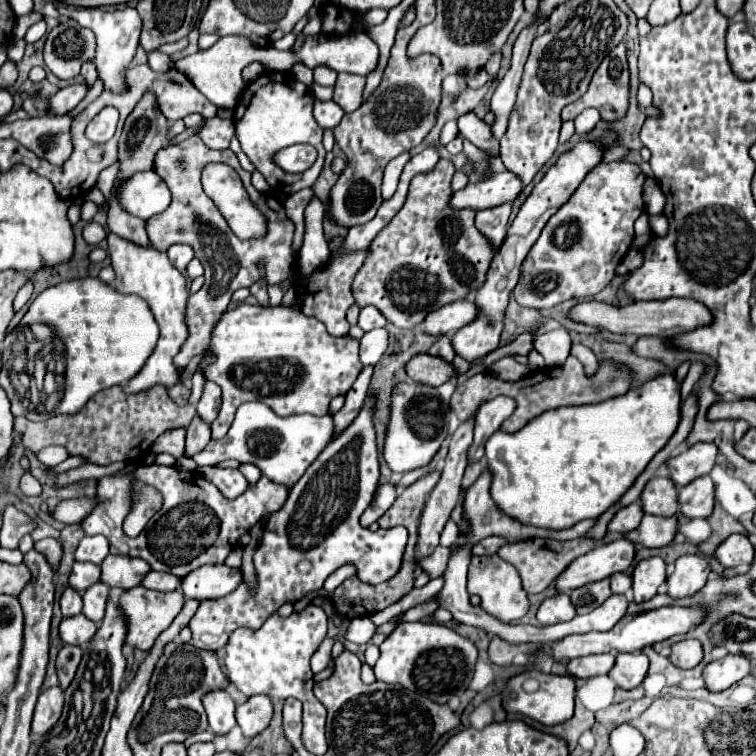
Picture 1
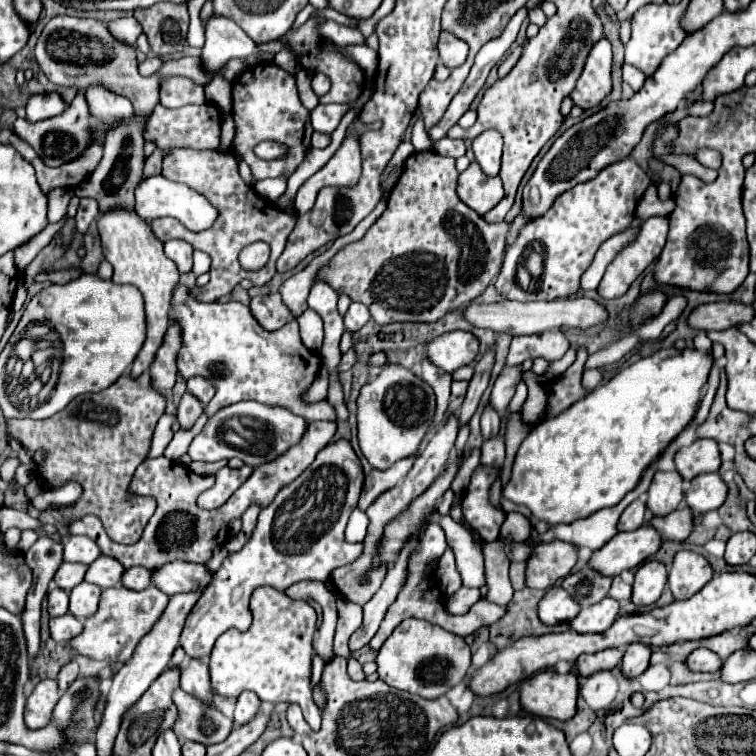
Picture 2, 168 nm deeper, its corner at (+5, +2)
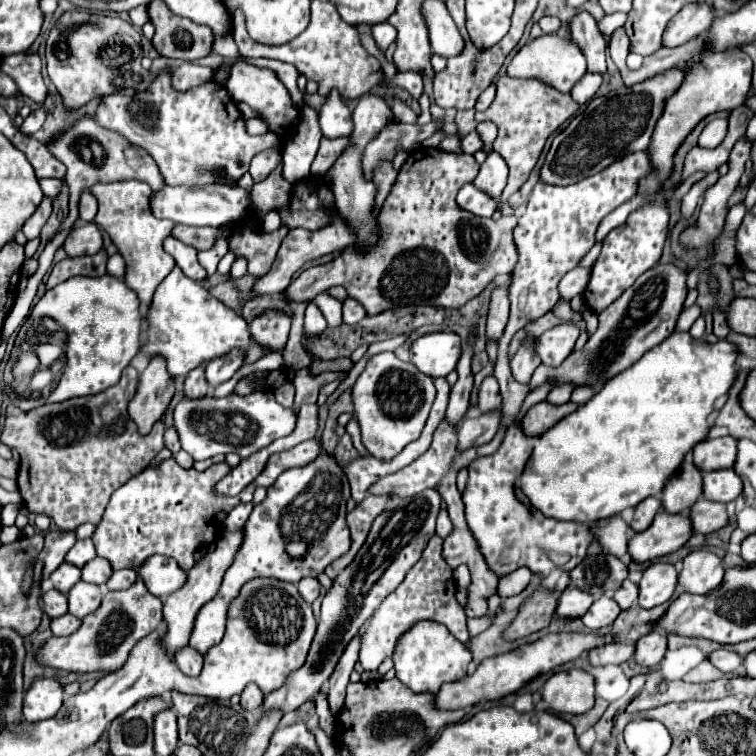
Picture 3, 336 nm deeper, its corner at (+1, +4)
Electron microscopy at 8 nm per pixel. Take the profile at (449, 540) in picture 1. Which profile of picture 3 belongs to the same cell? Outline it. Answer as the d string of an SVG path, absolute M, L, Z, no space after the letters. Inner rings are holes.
M434 535L426 549L422 551L420 561L406 573L404 581L396 587L394 593L390 593L382 605L374 611L372 621L364 627L364 637L362 637L362 647L360 647L360 663L366 671L374 671L380 667L380 663L386 657L392 657L394 645L402 631L412 627L412 623L422 621L422 619L432 619L450 629L450 633L462 641L468 643L468 617L464 609L456 603L456 585L452 583L452 569L442 557L442 539Z

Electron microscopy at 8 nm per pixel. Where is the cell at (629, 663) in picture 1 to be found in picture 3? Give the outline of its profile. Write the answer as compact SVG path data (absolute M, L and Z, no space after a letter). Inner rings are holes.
M650 633L636 641L634 661L642 667L654 667L664 657L664 651L666 651L666 637L658 633Z

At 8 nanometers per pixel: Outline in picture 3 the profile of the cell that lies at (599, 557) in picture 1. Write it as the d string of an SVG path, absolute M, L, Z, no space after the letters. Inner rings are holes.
M660 509L646 531L632 535L628 541L628 553L634 563L644 563L678 551L690 535L692 527L688 515L668 515Z

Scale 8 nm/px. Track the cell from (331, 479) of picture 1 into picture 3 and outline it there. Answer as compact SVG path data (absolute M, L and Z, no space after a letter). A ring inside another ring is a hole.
M328 453L318 455L306 467L296 467L296 469L284 471L274 481L274 485L268 487L266 499L260 505L256 505L254 511L250 513L250 517L248 517L248 521L244 525L244 541L242 541L238 553L234 555L232 565L224 573L224 581L222 581L222 587L220 587L218 595L212 601L208 601L206 605L202 605L202 609L198 611L198 617L194 621L190 647L200 651L202 655L206 655L210 647L214 647L214 645L218 645L222 641L222 637L226 633L228 607L238 597L242 585L248 583L250 579L274 577L274 579L280 579L280 581L298 583L302 577L318 577L320 573L324 573L324 569L332 561L346 555L350 551L350 545L352 545L350 529L346 525L346 513L348 513L346 503L348 503L350 497L352 497L350 495L350 483L348 483L348 477L346 477L344 469Z

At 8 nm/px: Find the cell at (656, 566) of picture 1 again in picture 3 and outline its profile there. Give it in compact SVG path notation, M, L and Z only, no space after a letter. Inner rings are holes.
M652 563L640 581L640 607L650 609L666 603L676 587L676 569L670 563Z

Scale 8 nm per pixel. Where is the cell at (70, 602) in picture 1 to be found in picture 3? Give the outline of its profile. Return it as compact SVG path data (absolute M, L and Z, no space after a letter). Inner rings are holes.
M50 589L50 591L46 591L44 595L42 595L42 599L44 599L44 603L46 603L46 613L50 615L50 617L60 617L60 615L64 615L64 613L68 613L68 597L64 595L64 593L60 593L60 591L56 591L56 589Z

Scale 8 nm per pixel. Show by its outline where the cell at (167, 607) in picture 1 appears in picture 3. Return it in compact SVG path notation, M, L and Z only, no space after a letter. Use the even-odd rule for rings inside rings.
M138 579L138 583L134 583L134 587L126 591L106 593L102 605L94 613L84 617L78 633L72 633L68 637L52 637L50 641L46 641L46 645L38 653L38 659L46 665L68 669L68 671L110 673L122 667L132 647L140 639L154 633L160 623L162 623L162 599L152 595L146 589L146 585Z

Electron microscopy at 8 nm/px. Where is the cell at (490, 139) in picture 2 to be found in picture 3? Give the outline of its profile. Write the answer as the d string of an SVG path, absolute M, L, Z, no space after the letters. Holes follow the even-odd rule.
M490 151L486 161L480 165L474 185L478 189L490 193L490 197L498 199L498 195L502 193L502 187L506 187L506 177L508 177L508 167L506 167L502 155L496 151Z

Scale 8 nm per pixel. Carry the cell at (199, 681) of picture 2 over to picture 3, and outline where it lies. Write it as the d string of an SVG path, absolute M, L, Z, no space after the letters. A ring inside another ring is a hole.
M192 647L180 649L174 655L174 661L176 661L178 669L188 677L198 677L198 673L202 671L202 665L204 665L204 657L198 651L194 651Z

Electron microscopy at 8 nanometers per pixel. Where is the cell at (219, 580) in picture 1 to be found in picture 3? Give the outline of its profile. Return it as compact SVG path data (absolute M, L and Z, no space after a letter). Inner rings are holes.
M154 555L140 567L140 579L152 595L170 595L186 583L186 571L166 555Z

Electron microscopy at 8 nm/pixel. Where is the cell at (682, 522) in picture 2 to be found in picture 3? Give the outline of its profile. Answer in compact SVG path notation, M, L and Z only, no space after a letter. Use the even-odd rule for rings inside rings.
M700 499L692 505L692 529L694 533L712 533L722 529L728 523L726 505L724 503L712 503L706 499Z

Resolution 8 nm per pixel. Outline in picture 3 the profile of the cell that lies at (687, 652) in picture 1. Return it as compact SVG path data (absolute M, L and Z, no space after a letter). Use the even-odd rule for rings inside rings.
M718 649L718 651L712 651L710 655L708 655L708 661L716 667L716 669L720 669L720 671L724 671L724 673L732 673L736 667L740 667L742 665L742 657L738 655L738 653L734 653L734 651L728 651L728 649Z

